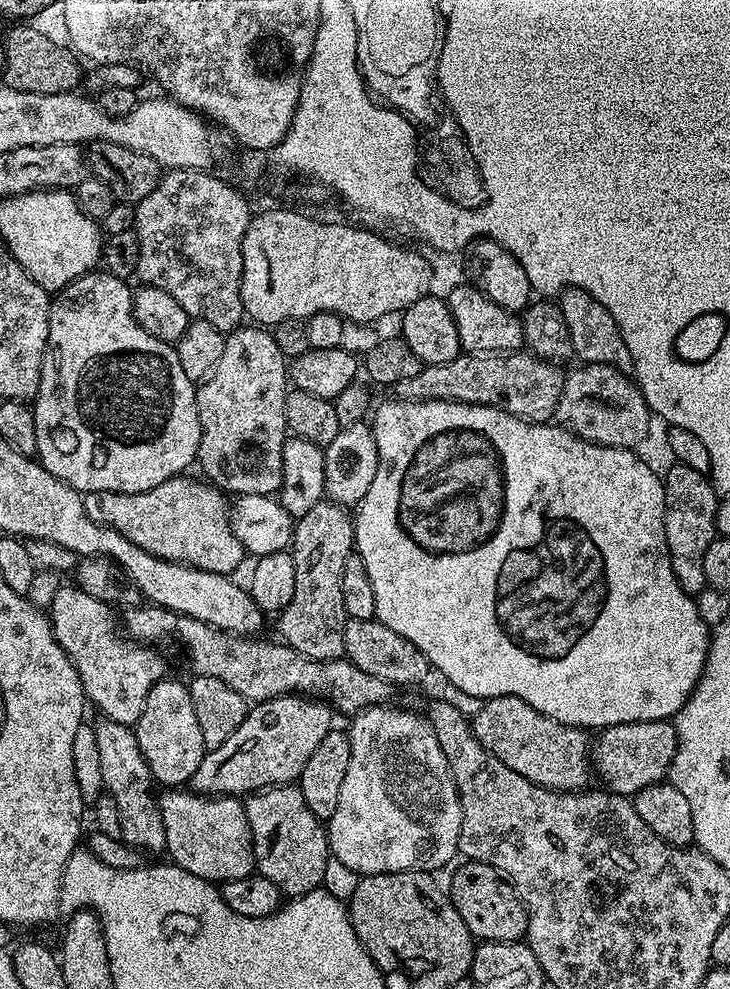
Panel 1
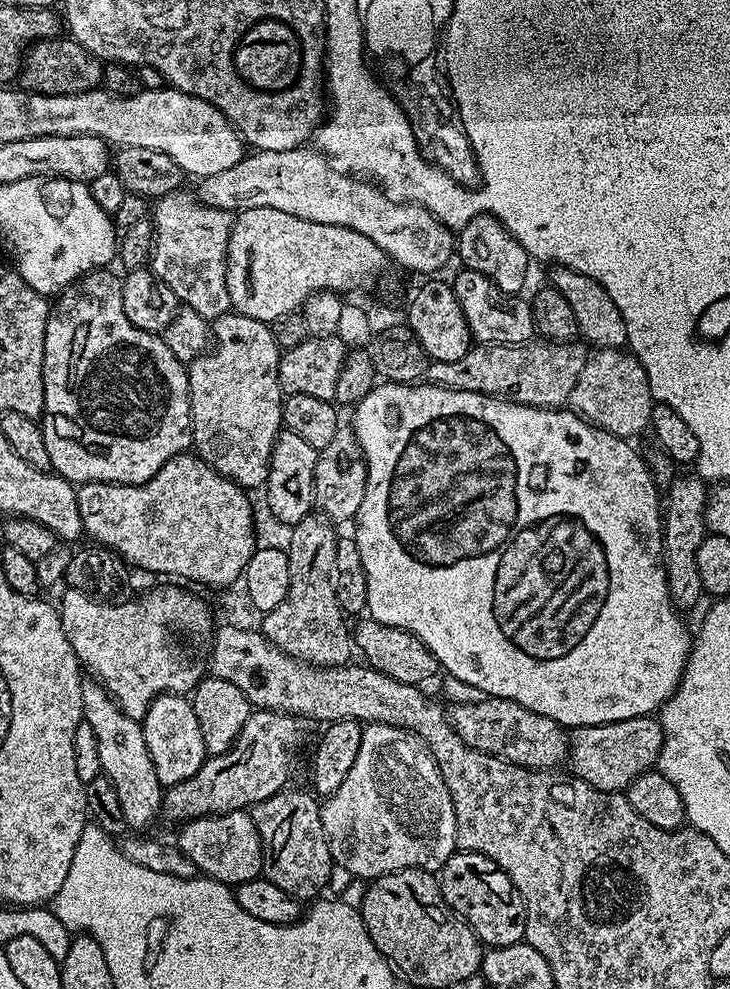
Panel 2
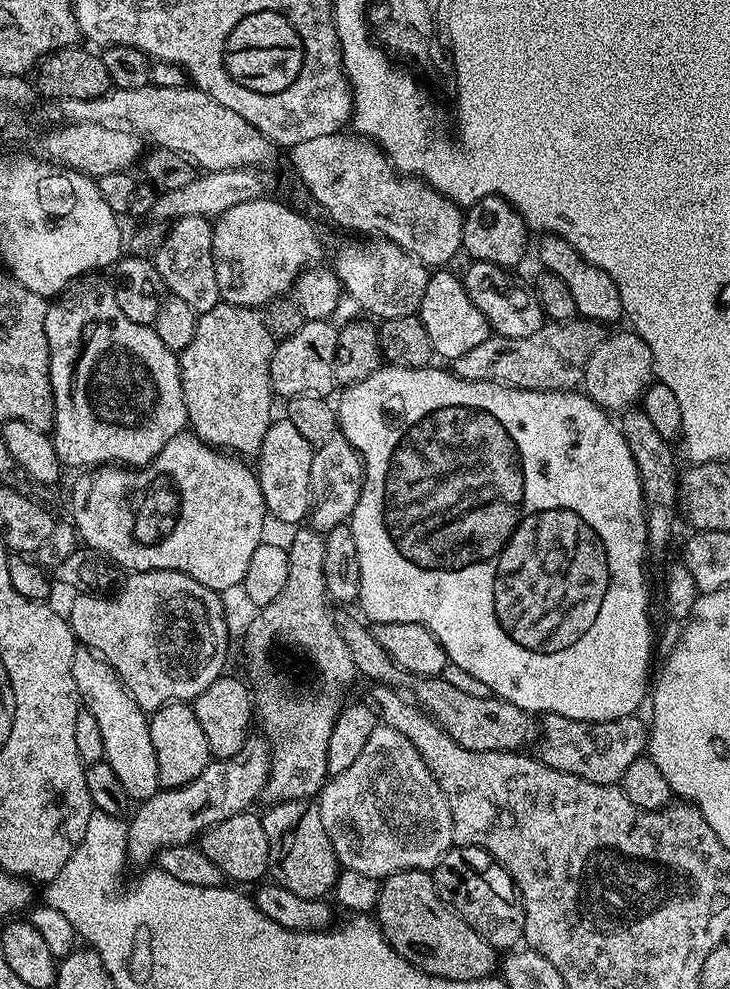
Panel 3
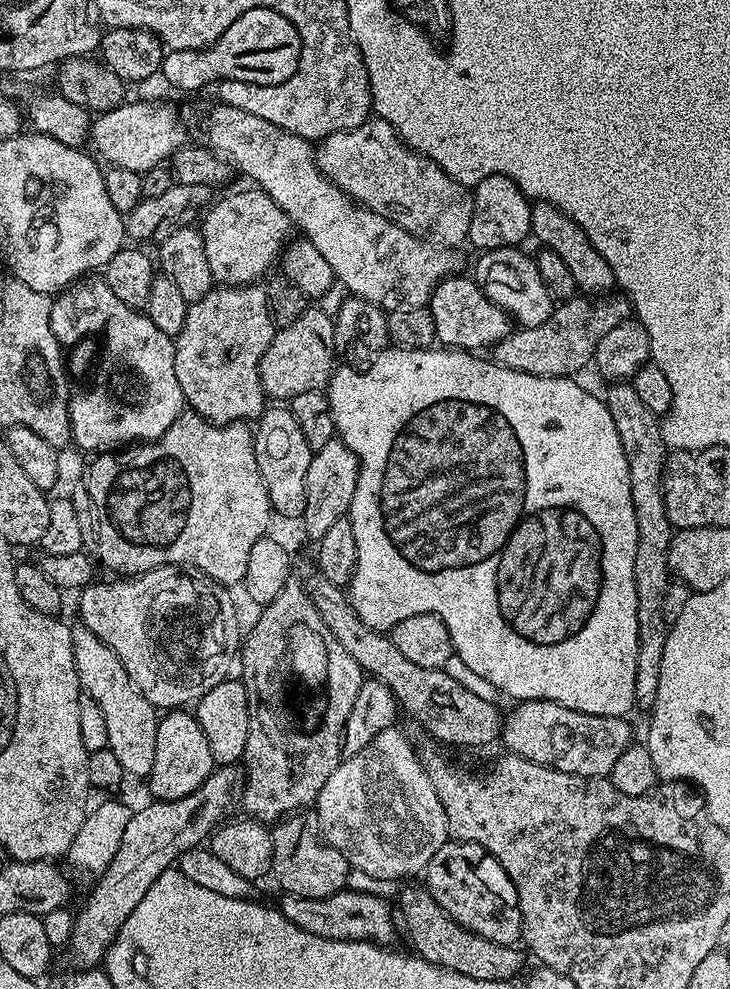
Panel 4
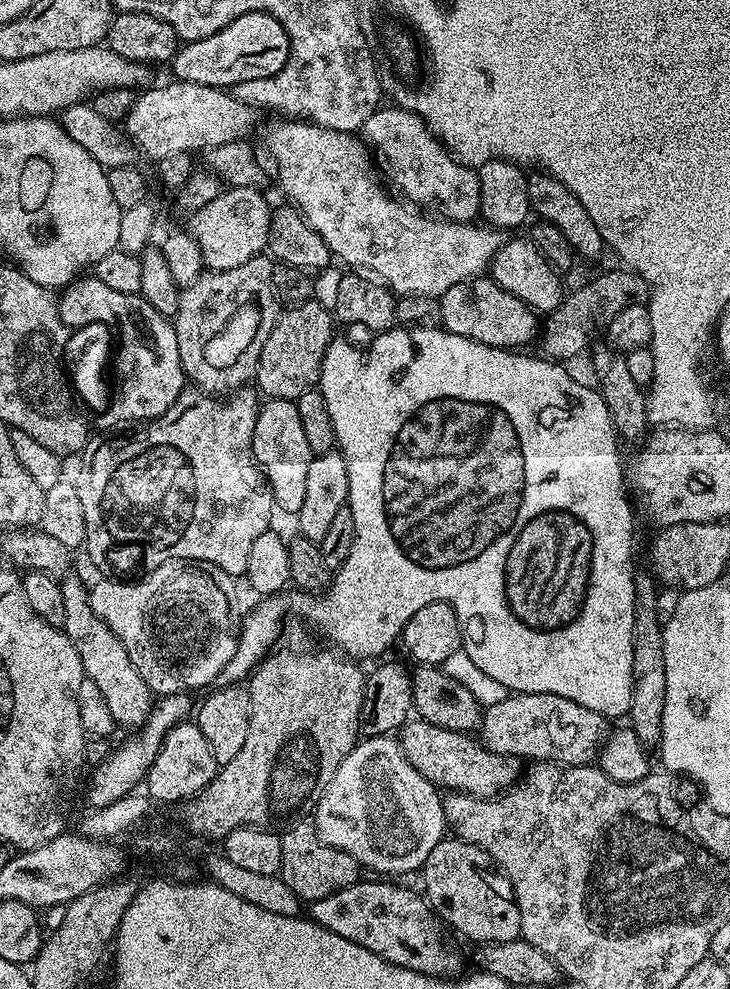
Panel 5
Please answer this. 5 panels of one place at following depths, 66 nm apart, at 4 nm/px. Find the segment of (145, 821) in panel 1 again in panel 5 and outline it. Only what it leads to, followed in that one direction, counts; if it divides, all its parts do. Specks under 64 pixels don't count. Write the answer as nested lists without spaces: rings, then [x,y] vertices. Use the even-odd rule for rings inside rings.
[[[65,579],[60,586],[62,598],[66,598],[64,633],[68,635],[70,642],[74,642],[78,658],[82,658],[85,677],[92,680],[98,690],[102,690],[102,698],[106,698],[106,706],[110,706],[110,714],[116,725],[121,729],[139,730],[153,710],[154,693],[146,686],[146,682],[142,682],[142,674],[138,674],[138,670],[130,662],[130,654],[116,637],[114,630],[110,630],[110,626],[106,626],[106,622],[102,622],[98,614],[94,614],[88,601],[89,585],[72,579]]]

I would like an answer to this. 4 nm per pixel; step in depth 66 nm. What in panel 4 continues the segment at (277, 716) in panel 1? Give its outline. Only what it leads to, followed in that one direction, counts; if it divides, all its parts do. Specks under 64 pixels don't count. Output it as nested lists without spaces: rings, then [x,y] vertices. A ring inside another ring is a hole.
[[[235,764],[213,767],[212,773],[186,798],[177,800],[153,799],[145,808],[136,808],[110,866],[92,888],[88,901],[75,913],[76,921],[66,952],[72,955],[77,969],[97,967],[107,957],[110,946],[122,930],[126,918],[146,898],[146,890],[158,882],[163,872],[169,871],[179,857],[191,848],[199,848],[220,827],[232,807],[237,807],[238,797],[244,787],[245,773]]]

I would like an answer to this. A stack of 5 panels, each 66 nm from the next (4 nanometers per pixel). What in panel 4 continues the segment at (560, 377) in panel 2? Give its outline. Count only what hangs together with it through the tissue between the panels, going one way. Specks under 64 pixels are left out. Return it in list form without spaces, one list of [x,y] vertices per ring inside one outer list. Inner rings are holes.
[[[577,294],[557,303],[550,318],[546,318],[542,326],[517,327],[509,332],[506,338],[498,341],[494,345],[496,363],[535,376],[575,377],[577,375],[575,372],[580,372],[587,364],[593,363],[596,354],[595,344],[606,334],[610,334],[614,326],[618,326],[626,319],[625,297],[620,294],[612,295],[589,299],[587,295]]]

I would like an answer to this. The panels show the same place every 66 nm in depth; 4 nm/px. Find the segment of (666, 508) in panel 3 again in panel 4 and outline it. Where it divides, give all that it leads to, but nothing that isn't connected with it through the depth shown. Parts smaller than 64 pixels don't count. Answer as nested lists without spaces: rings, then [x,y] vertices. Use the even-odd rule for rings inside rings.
[[[614,382],[604,394],[604,401],[630,466],[631,497],[634,499],[635,517],[638,518],[638,554],[634,554],[633,589],[638,594],[638,662],[634,665],[632,687],[634,700],[644,710],[651,709],[658,694],[658,674],[662,674],[662,650],[670,623],[663,612],[663,603],[670,585],[668,551],[674,535],[670,518],[665,514],[663,489],[664,469],[667,468],[668,445],[664,440],[663,425],[636,394],[631,383]]]

